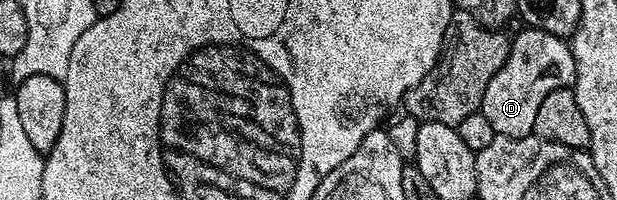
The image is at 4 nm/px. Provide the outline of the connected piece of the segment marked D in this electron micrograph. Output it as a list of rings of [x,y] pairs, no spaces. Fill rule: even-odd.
[[[522,27],[510,42],[510,60],[506,62],[501,73],[492,75],[492,83],[484,91],[481,112],[488,123],[492,123],[495,134],[500,137],[529,137],[533,134],[536,123],[536,111],[548,95],[548,91],[565,89],[574,84],[574,50],[569,40],[552,35],[547,29]]]

